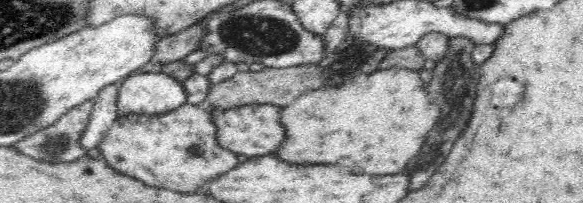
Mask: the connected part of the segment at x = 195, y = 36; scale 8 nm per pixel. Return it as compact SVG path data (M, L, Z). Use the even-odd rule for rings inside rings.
M205 18L180 33L160 38L154 46L152 63L168 64L181 61L190 53L198 51L199 43L207 34Z

